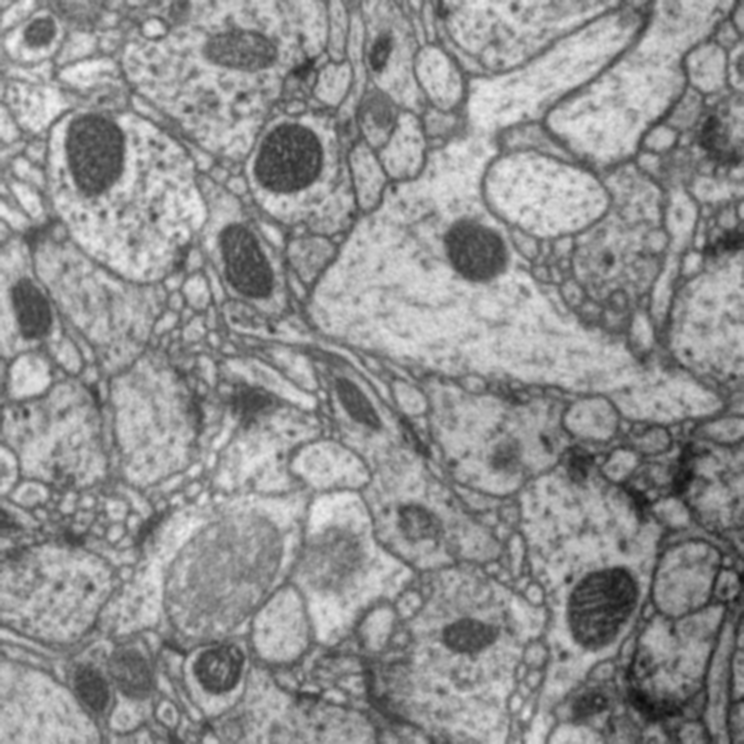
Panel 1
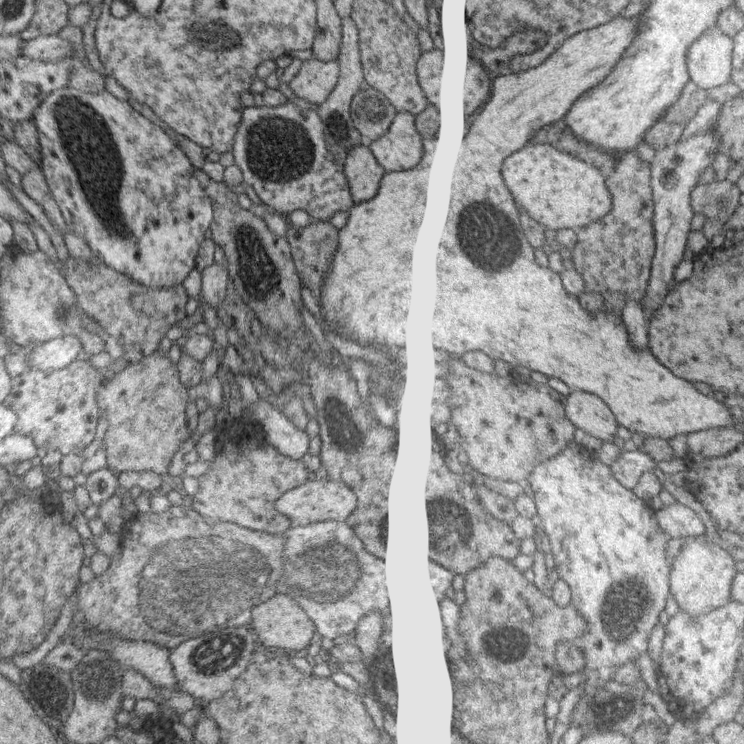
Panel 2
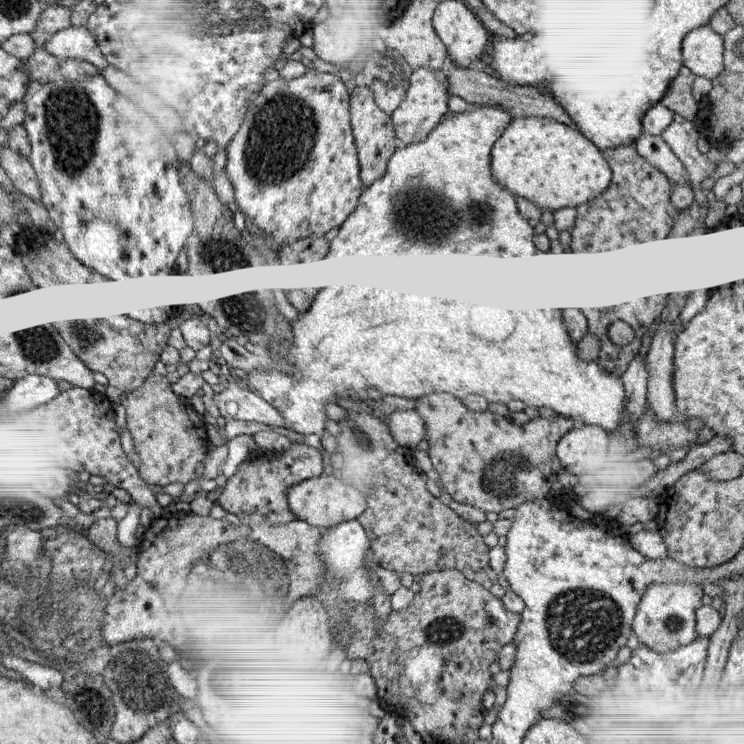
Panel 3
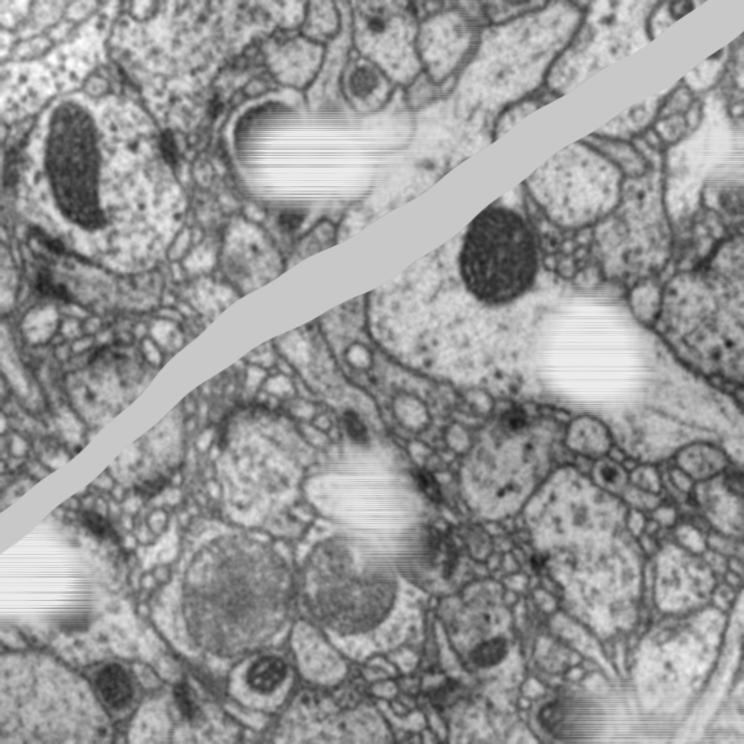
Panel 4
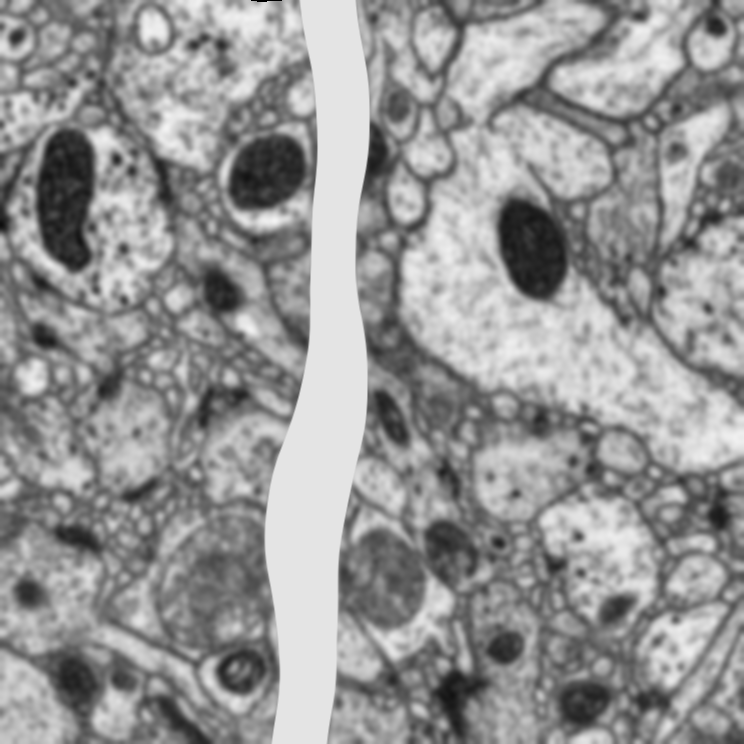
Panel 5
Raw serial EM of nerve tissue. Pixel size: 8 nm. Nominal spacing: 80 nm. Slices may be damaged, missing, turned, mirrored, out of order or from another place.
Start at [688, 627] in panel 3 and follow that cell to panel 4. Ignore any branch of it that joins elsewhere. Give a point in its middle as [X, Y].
[683, 582]

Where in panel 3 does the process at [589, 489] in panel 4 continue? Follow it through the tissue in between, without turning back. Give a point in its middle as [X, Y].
[578, 578]

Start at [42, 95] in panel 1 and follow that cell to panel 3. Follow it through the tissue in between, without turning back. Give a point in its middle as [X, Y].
[7, 75]

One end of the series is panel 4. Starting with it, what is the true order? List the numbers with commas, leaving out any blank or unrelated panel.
4, 5, 2, 1, 3

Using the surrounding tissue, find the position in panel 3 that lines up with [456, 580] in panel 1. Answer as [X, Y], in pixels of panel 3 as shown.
[443, 583]

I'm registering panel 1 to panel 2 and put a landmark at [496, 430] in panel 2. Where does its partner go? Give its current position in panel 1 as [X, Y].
[484, 448]

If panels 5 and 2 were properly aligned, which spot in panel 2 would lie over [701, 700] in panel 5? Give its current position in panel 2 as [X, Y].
[733, 719]

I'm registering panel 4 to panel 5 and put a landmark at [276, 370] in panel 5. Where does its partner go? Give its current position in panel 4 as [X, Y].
[313, 397]

